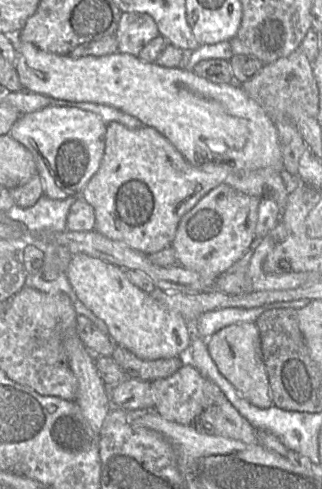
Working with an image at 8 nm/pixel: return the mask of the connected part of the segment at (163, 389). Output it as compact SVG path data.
M189 362L167 378L156 379L150 384L150 392L153 397L152 409L164 419L184 425L194 426L194 421L205 409L204 384L208 379Z

